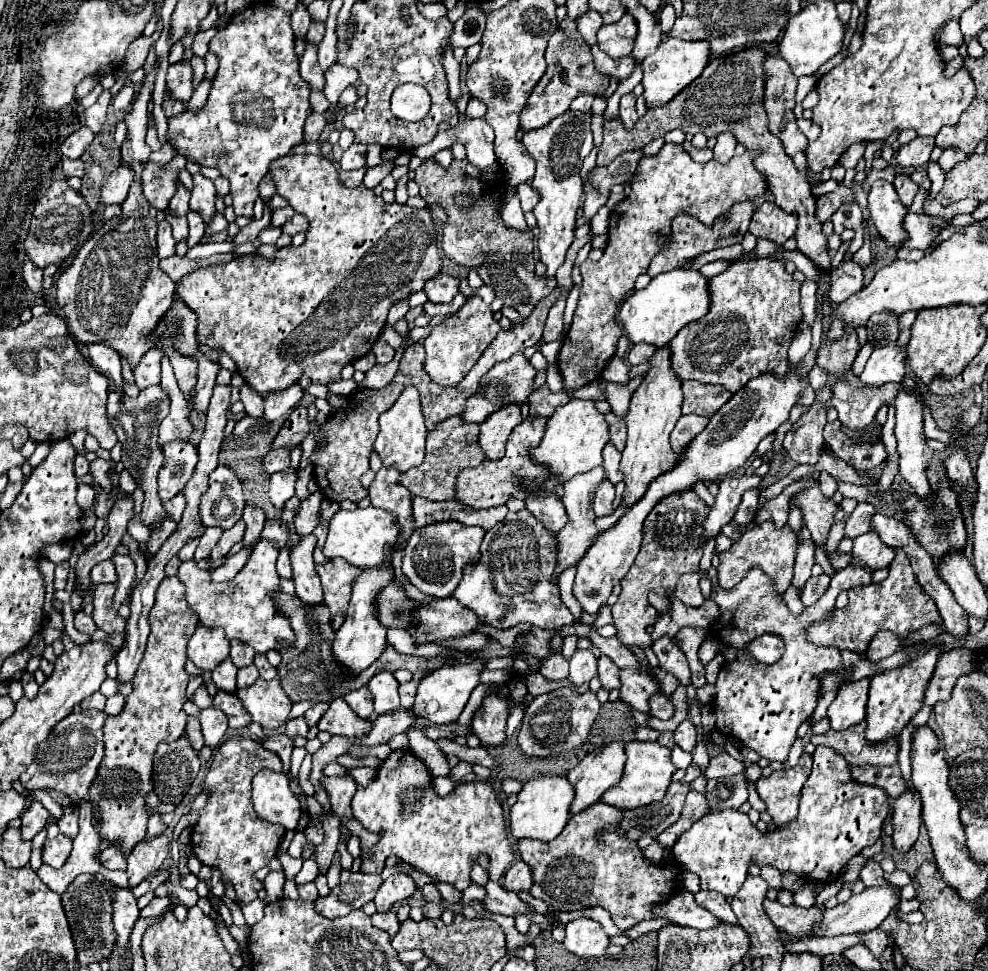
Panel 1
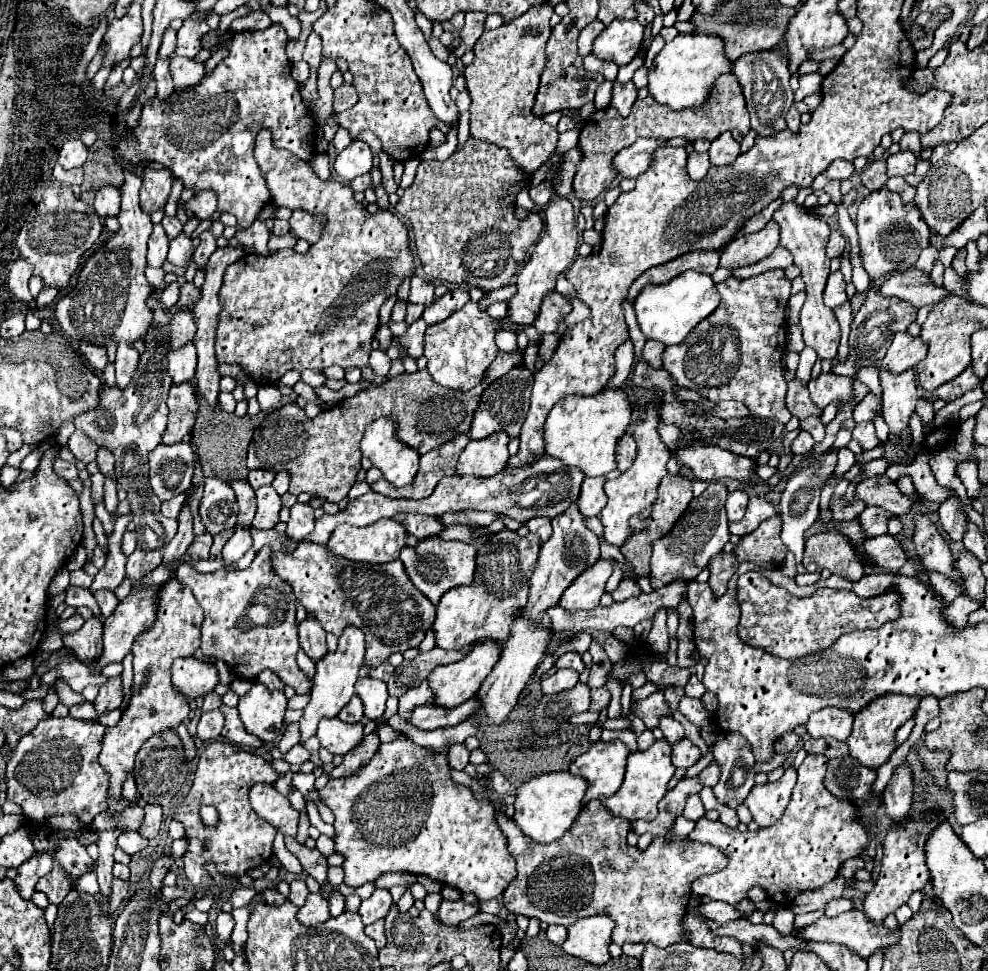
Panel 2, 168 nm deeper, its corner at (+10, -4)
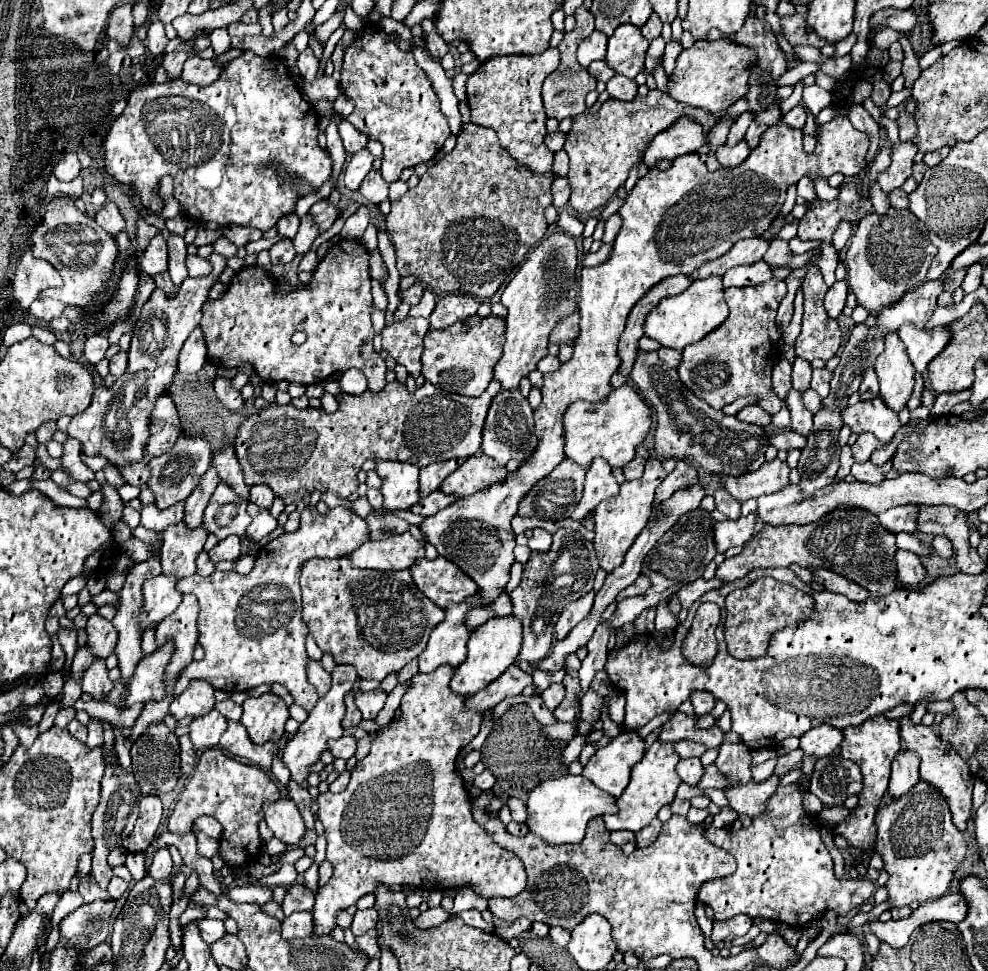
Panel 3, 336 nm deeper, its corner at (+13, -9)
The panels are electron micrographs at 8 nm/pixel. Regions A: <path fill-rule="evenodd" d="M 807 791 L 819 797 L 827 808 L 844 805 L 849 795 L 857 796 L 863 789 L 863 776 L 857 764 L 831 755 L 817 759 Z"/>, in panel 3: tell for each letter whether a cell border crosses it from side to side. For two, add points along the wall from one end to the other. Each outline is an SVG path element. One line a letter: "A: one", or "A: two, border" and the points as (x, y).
A: one

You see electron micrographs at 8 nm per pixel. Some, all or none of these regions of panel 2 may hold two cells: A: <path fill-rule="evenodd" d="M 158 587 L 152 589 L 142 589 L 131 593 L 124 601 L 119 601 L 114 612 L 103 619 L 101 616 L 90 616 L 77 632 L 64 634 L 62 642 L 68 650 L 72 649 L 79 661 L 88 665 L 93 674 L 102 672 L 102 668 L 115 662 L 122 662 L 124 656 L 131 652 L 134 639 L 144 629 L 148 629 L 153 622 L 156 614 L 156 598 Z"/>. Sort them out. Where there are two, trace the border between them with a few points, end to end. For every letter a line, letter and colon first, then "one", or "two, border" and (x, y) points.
A: two, border (103, 619), (102, 647), (98, 655), (88, 666)

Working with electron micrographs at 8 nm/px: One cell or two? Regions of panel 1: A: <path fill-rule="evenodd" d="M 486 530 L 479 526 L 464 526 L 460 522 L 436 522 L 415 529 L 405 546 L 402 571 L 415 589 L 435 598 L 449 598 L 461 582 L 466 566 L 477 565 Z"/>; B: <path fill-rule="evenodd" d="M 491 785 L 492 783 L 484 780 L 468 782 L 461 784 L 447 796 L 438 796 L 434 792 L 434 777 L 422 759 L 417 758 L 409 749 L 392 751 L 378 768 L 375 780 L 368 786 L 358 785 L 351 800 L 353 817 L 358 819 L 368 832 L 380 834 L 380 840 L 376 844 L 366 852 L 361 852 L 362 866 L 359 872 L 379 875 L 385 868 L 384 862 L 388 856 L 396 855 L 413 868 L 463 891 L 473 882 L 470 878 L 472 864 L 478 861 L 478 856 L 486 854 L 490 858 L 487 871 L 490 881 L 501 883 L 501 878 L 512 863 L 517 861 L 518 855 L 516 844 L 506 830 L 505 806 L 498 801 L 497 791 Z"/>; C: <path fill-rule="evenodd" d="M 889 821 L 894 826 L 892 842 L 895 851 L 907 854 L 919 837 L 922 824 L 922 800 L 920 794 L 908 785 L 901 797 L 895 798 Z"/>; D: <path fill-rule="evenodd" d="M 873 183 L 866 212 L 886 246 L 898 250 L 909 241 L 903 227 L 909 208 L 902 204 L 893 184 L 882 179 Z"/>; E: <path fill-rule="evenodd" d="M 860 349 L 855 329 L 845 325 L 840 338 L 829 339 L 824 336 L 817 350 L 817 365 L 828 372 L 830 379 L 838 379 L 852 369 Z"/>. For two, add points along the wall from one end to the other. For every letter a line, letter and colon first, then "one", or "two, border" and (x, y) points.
A: one
B: one
C: one
D: one
E: one

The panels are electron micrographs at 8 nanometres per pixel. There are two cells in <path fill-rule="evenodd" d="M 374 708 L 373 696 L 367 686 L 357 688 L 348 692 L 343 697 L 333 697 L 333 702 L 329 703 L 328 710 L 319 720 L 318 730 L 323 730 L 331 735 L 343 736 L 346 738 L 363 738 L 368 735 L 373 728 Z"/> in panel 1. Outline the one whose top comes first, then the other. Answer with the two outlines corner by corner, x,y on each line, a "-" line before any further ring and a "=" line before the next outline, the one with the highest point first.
367,686
351,690
343,697
349,708
351,708
359,718
374,718
373,696
=
344,697
335,698
319,720
318,730
346,738
363,738
373,728
373,719
359,718
346,704

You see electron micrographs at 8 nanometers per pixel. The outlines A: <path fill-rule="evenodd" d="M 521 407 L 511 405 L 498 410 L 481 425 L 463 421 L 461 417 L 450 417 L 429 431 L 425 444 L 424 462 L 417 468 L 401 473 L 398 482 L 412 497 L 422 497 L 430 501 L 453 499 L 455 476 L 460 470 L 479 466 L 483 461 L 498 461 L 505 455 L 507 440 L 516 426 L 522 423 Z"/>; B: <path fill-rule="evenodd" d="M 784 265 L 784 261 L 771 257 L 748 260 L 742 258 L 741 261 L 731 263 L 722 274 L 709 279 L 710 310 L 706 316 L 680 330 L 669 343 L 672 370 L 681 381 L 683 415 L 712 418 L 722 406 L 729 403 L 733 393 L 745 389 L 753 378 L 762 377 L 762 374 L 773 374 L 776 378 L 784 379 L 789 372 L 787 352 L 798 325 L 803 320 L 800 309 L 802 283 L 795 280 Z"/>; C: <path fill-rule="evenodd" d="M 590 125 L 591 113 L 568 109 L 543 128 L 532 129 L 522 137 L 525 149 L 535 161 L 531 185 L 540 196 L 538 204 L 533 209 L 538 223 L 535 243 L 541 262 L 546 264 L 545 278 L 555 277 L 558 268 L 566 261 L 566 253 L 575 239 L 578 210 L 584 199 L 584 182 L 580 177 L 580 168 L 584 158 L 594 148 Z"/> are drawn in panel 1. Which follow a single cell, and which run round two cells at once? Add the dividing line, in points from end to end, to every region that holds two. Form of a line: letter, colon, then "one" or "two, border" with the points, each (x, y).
A: two, border (479, 425), (477, 443), (483, 460)
B: two, border (681, 381), (693, 379), (704, 383), (720, 384), (733, 392)
C: one

